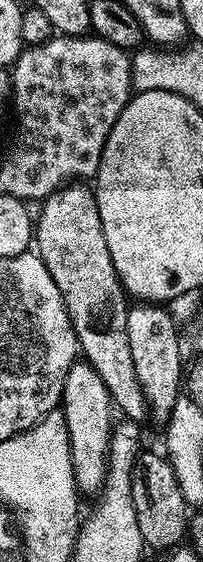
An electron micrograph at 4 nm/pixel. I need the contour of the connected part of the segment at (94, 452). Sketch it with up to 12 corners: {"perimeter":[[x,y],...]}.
{"perimeter":[[71,365],[61,403],[77,490],[109,474],[115,408],[93,366]]}

